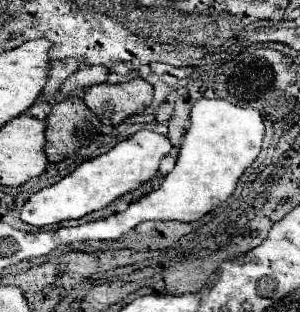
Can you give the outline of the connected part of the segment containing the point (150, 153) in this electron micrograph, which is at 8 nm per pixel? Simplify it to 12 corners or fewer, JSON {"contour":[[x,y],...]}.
{"contour":[[140,130],[30,196],[26,224],[82,218],[132,192],[172,150]]}

